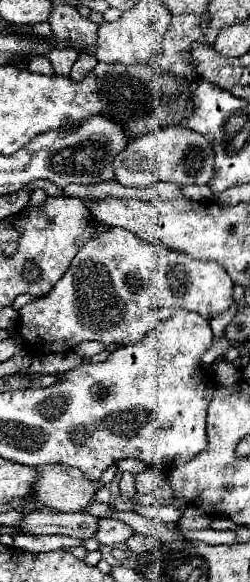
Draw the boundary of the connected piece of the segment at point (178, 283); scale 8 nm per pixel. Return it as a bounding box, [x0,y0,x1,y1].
[16,228,234,352]

